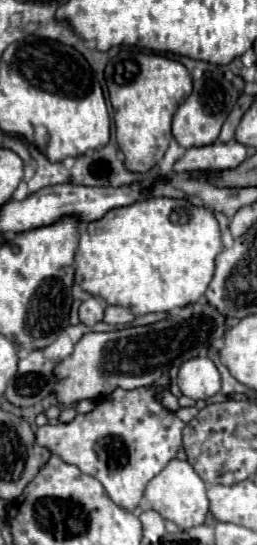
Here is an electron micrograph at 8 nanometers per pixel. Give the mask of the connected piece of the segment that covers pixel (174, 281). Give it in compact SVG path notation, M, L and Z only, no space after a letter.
M149 198L135 202L135 206L111 210L111 214L105 214L101 220L89 222L87 230L91 232L81 234L75 252L75 282L85 292L103 298L109 306L123 306L135 316L169 312L197 302L213 278L215 256L223 250L219 224L213 212L175 198Z

